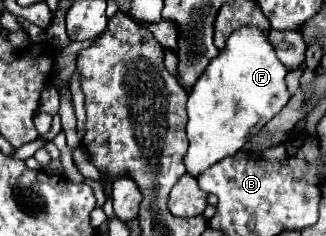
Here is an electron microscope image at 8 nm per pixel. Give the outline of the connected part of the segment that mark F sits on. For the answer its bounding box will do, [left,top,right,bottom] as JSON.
[184,27,290,177]

